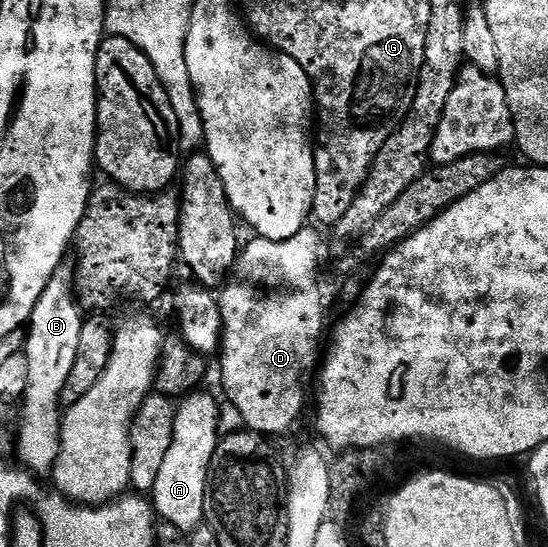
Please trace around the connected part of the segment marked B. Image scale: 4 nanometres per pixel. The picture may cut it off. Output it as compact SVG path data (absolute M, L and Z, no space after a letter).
M60 269L45 285L45 291L33 309L27 332L25 354L29 361L29 383L21 400L21 422L17 444L18 462L36 476L43 477L55 465L59 452L59 424L61 422L61 396L73 361L77 361L77 341L85 322L73 290L70 270Z

